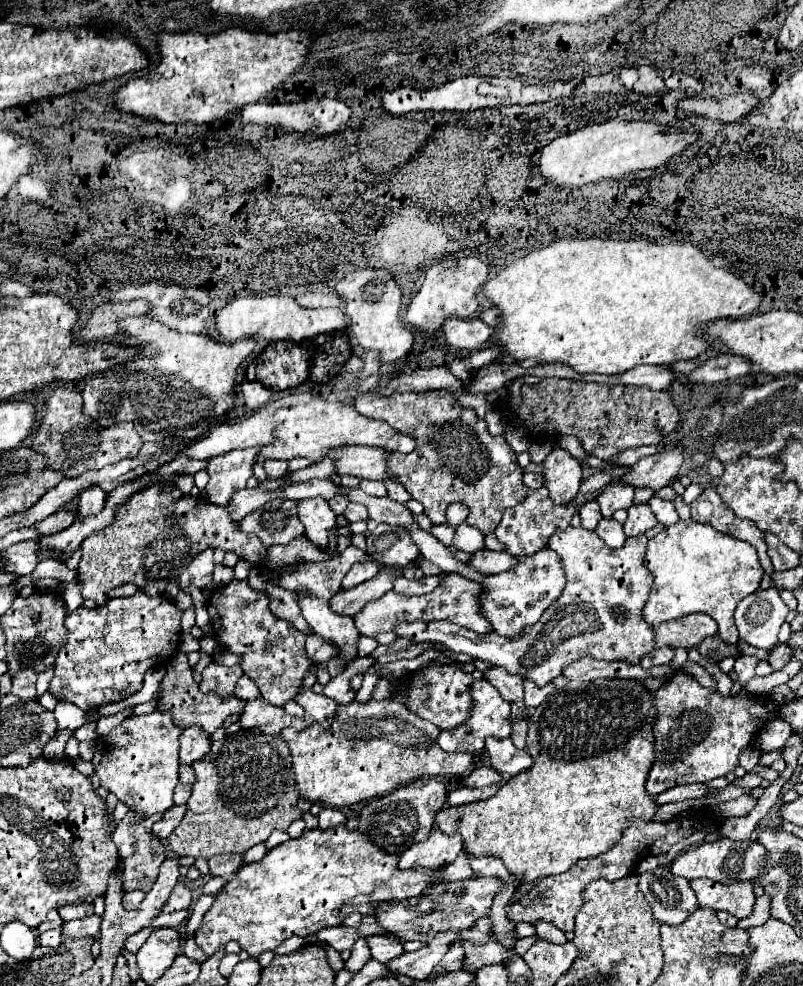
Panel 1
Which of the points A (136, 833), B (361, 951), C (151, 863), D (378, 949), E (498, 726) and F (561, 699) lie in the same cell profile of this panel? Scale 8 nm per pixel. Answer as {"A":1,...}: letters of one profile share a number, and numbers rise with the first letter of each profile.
{"A":1,"B":2,"C":1,"D":3,"E":4,"F":5}

